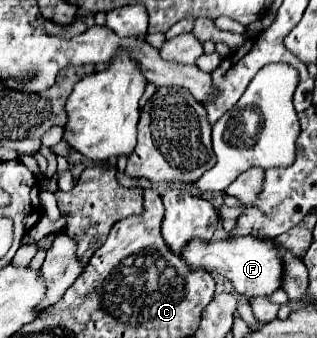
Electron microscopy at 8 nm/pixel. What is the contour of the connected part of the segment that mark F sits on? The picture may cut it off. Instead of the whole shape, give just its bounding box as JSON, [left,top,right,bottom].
[181,237,281,297]

